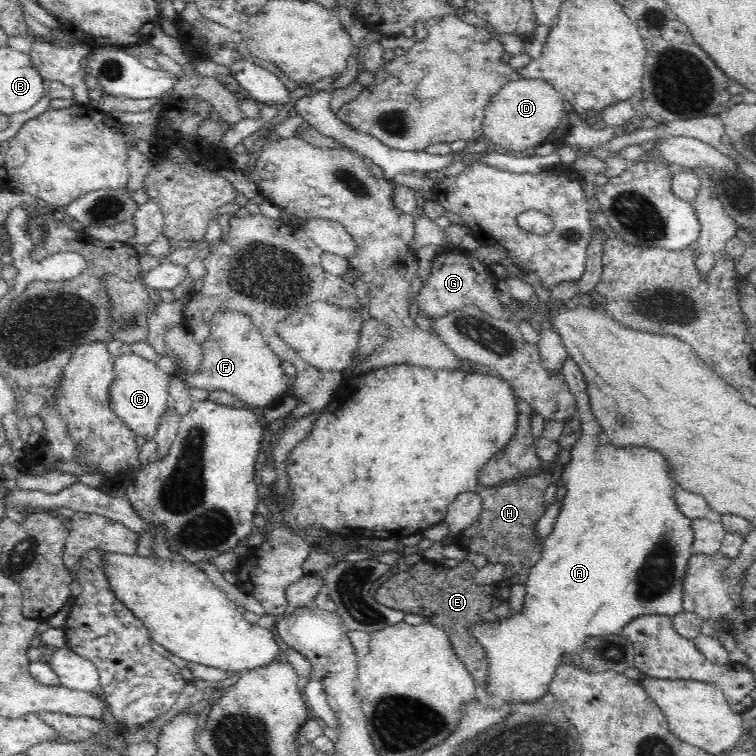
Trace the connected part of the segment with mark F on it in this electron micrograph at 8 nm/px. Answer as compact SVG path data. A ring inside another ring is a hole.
M220 311L211 323L210 336L201 342L204 360L198 372L186 373L185 384L207 391L226 391L256 407L271 407L286 395L292 379L282 370L282 361L267 345L248 315Z

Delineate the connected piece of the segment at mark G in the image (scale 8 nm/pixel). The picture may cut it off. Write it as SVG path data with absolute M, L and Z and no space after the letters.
M450 247L442 249L433 260L429 279L425 287L415 297L418 300L420 311L424 316L442 318L450 312L474 306L481 312L496 319L505 316L504 306L496 297L496 284L498 278L493 275L487 265L476 262L471 257L465 257L462 252L451 250Z

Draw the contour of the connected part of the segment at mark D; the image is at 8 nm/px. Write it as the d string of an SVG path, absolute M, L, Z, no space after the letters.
M520 78L518 81L507 82L490 100L484 110L484 134L488 143L500 144L502 148L509 151L523 151L526 148L535 148L539 144L550 143L550 138L554 134L554 128L560 126L560 122L568 116L564 112L563 96L556 91L556 88L544 79Z

